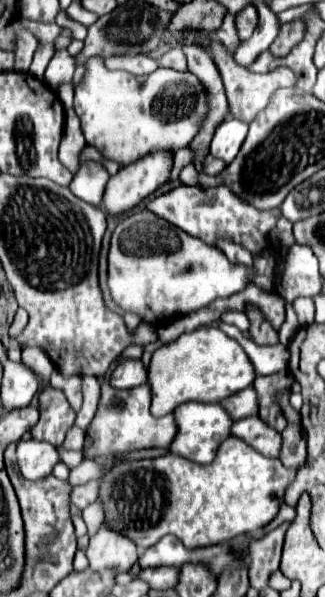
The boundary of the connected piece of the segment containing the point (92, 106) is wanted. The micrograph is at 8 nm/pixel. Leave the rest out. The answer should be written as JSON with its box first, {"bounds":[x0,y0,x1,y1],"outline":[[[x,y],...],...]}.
{"bounds":[74,57,206,165],"outline":[[[100,57],[88,61],[84,79],[74,89],[74,111],[80,117],[86,143],[96,145],[104,157],[122,165],[160,149],[188,147],[206,109],[204,87],[190,73],[158,67],[150,75],[136,77],[126,71],[108,71]]]}

